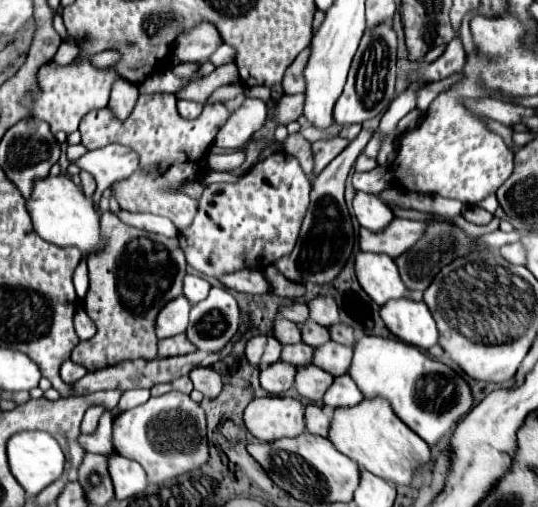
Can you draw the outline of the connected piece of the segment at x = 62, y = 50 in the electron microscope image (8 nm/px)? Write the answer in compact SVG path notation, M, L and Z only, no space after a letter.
M65 41L59 46L53 59L58 65L64 66L71 63L79 52L80 47L77 44Z

